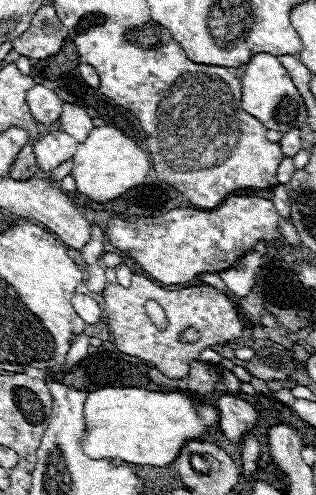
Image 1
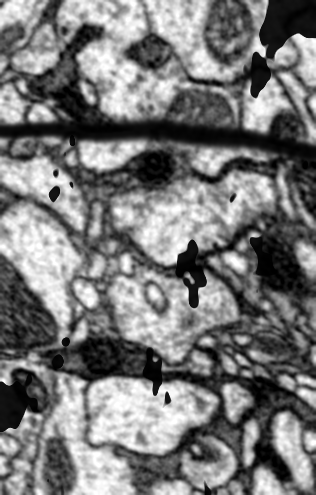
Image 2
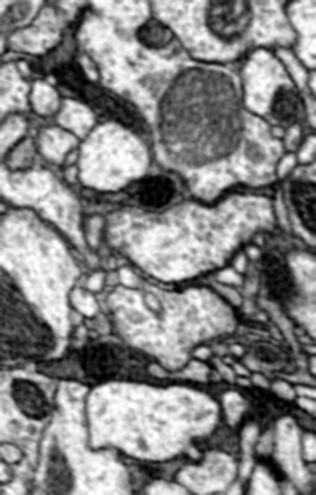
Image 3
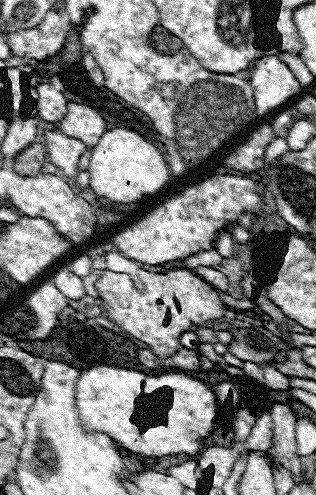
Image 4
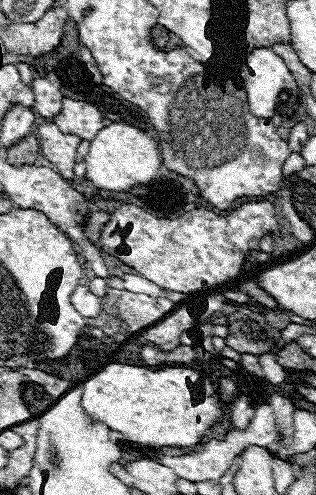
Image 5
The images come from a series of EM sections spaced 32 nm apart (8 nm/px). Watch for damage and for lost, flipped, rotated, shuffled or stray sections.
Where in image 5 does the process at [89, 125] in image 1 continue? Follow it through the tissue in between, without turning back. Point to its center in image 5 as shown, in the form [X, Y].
[80, 117]

